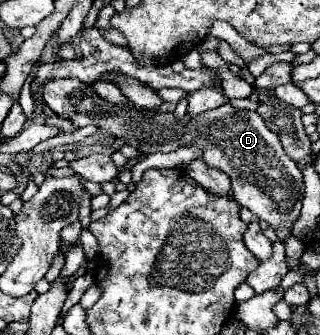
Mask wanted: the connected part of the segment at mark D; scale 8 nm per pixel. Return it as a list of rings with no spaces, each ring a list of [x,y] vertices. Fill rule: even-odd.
[[[78,78],[46,80],[42,86],[42,98],[58,116],[68,118],[72,124],[94,124],[98,128],[104,128],[108,134],[124,138],[126,144],[144,154],[172,152],[184,144],[196,144],[204,150],[202,158],[208,166],[214,166],[230,176],[232,198],[240,206],[252,210],[272,228],[292,228],[300,216],[304,200],[302,172],[296,162],[286,156],[276,134],[270,132],[264,126],[264,120],[252,110],[236,110],[230,104],[224,104],[198,116],[186,114],[182,120],[174,122],[172,112],[138,110],[132,104],[110,104]]]

